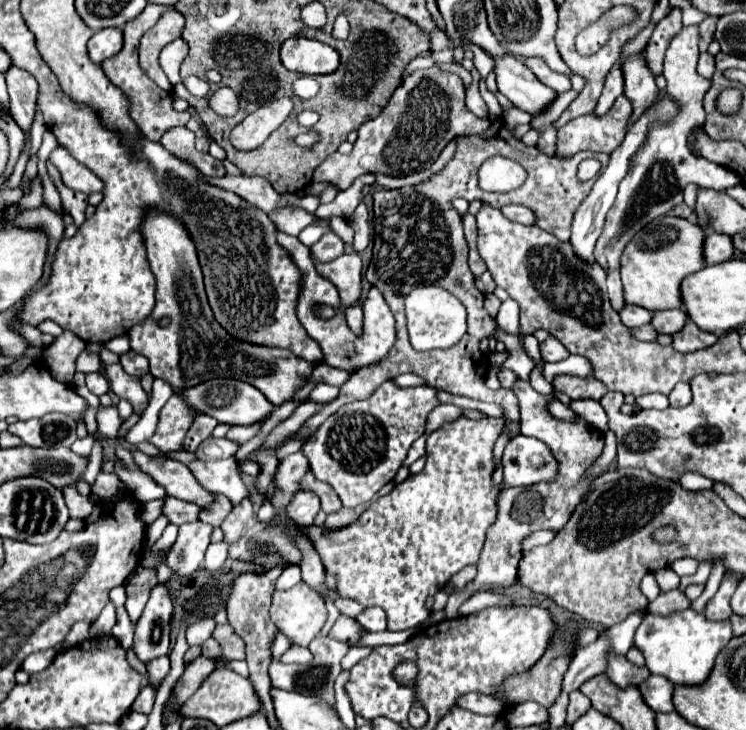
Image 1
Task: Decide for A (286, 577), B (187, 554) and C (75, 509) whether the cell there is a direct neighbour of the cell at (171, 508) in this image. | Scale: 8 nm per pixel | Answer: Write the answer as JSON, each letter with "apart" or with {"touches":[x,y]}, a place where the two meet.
{"A":"apart","B":{"touches":[188,522]},"C":"apart"}

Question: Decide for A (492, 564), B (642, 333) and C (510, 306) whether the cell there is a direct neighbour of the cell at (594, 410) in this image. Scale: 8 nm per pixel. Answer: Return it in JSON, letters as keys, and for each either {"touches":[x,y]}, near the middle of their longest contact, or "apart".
{"A":{"touches":[590,424]},"B":"apart","C":"apart"}

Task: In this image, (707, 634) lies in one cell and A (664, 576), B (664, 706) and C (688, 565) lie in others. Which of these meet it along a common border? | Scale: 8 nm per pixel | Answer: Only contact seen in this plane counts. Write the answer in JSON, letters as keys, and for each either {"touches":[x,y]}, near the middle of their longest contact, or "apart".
{"A":"apart","B":{"touches":[663,676]},"C":"apart"}

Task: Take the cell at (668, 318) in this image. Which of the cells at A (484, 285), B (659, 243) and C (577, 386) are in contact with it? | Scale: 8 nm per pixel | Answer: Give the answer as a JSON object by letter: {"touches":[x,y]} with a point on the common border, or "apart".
{"A":"apart","B":{"touches":[666,308]},"C":"apart"}

